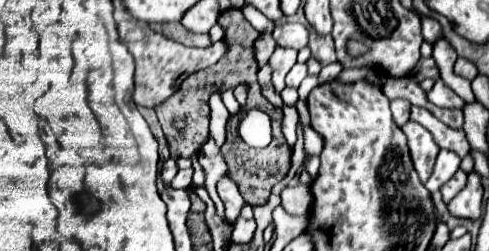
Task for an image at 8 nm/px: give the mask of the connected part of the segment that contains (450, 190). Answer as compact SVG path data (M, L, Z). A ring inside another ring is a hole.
M458 170L442 188L440 188L440 192L442 192L442 198L444 198L444 202L448 204L464 186L466 186L466 172L462 172L462 170Z

